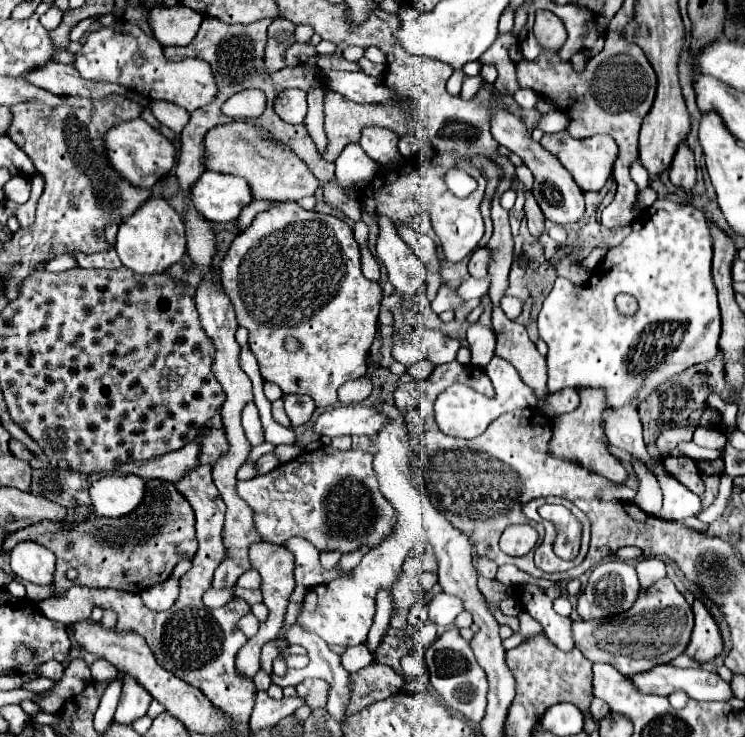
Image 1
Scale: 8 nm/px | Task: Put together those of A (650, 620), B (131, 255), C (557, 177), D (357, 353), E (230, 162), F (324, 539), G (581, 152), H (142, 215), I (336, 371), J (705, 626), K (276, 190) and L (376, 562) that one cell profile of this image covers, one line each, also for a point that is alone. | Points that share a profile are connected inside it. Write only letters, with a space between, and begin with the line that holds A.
A
B H
C
D I
E K
F
G
J
L

